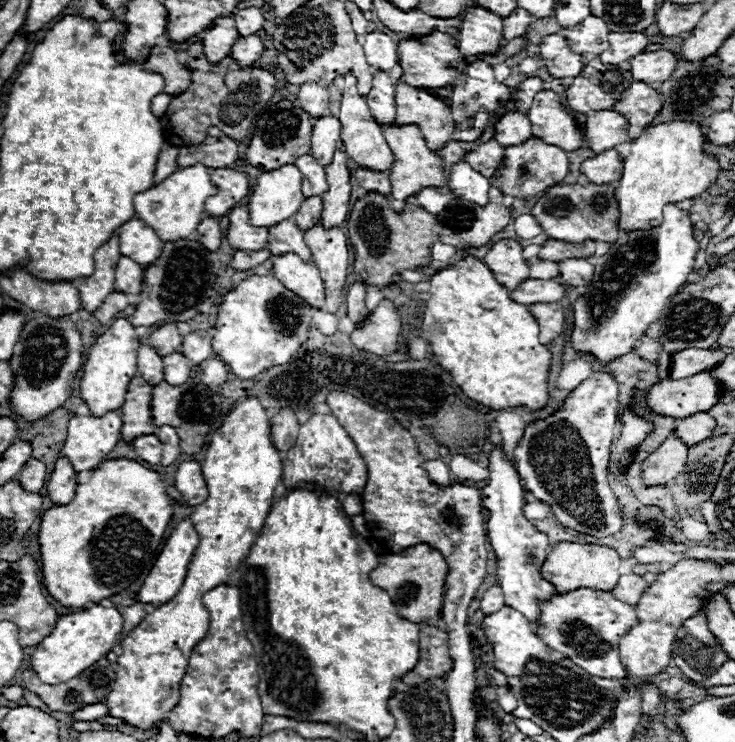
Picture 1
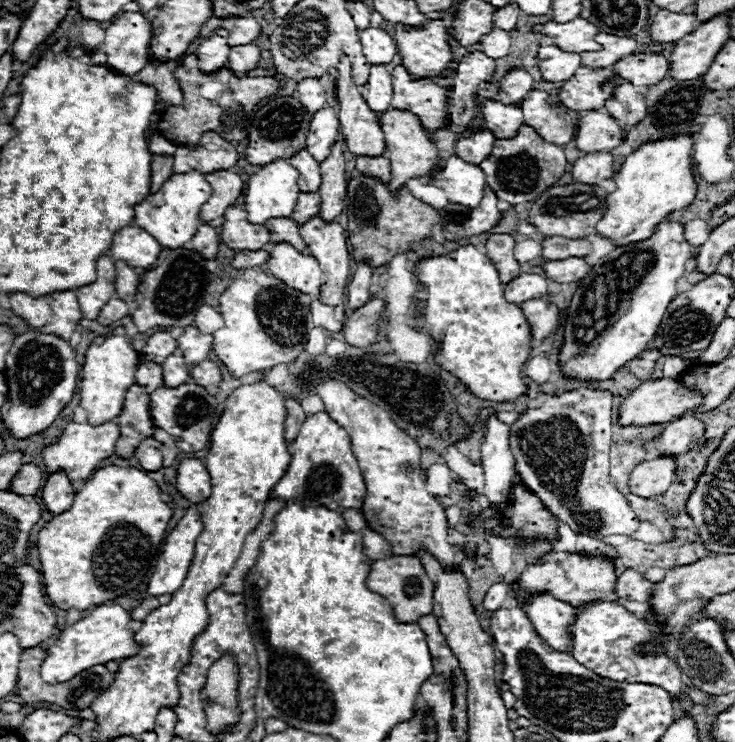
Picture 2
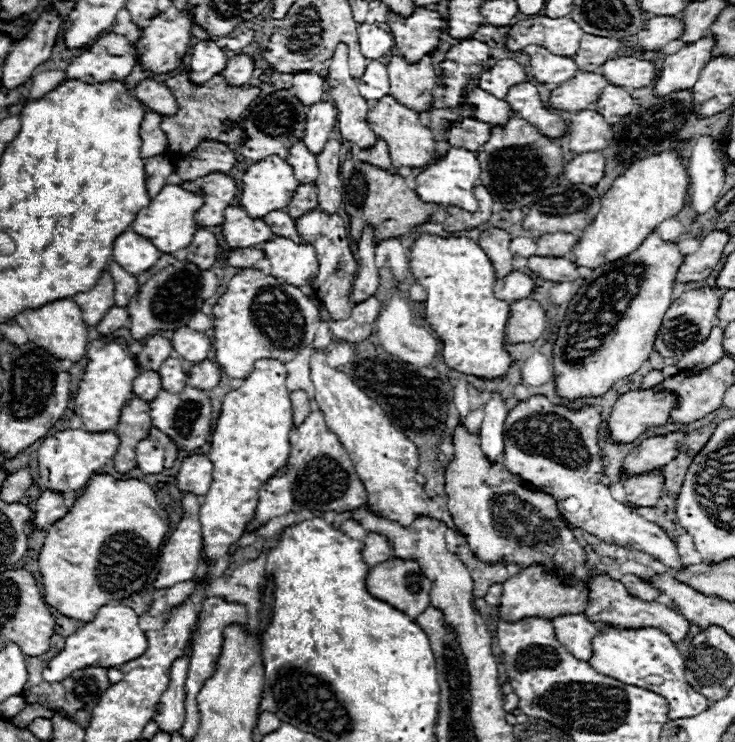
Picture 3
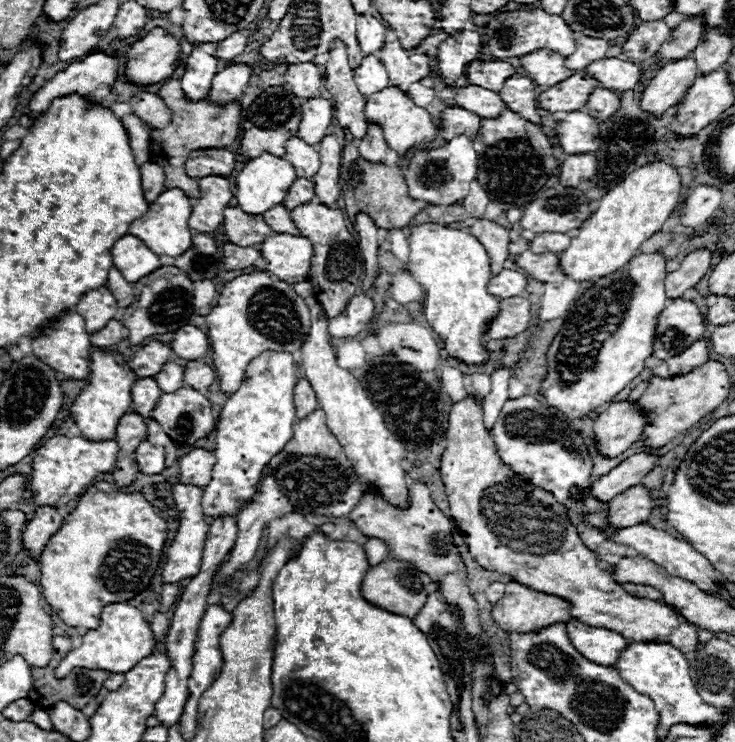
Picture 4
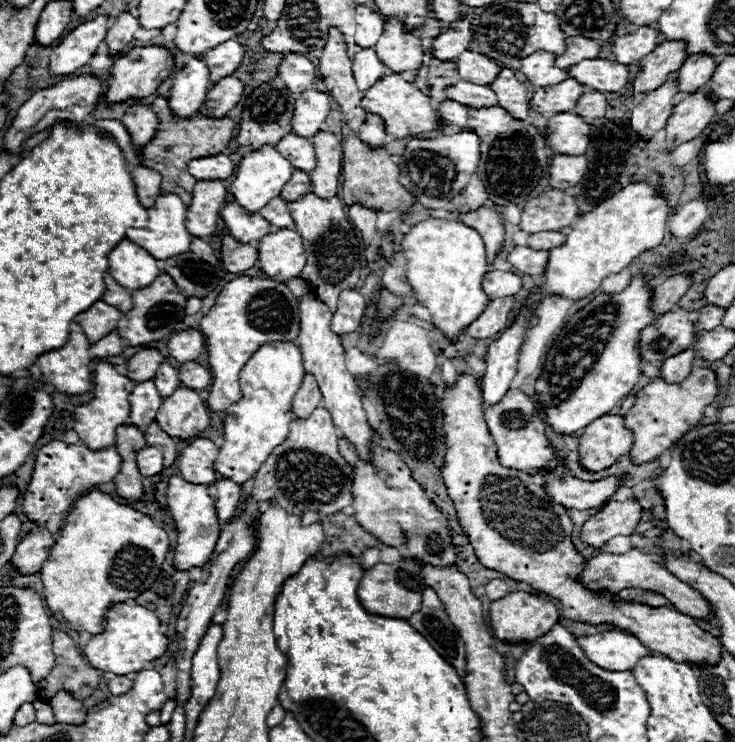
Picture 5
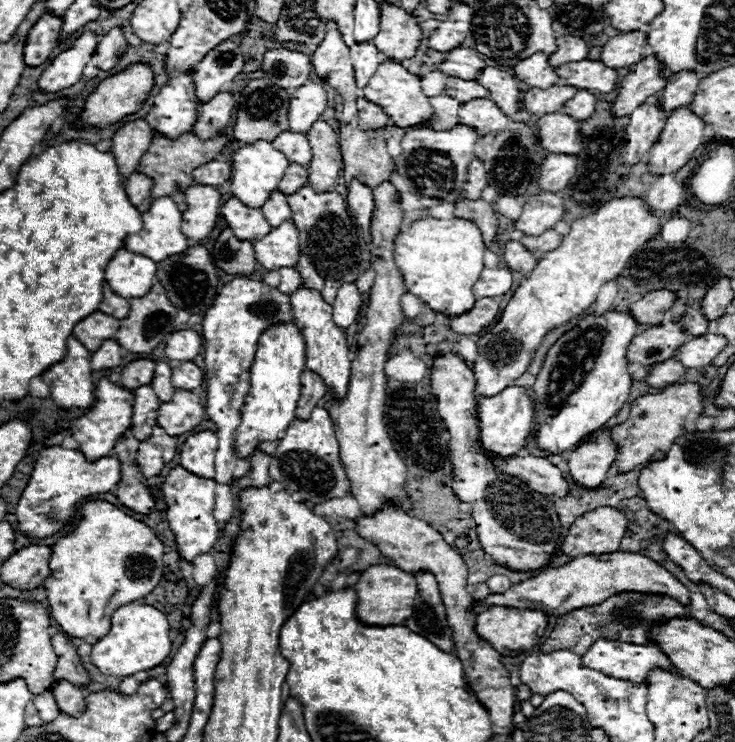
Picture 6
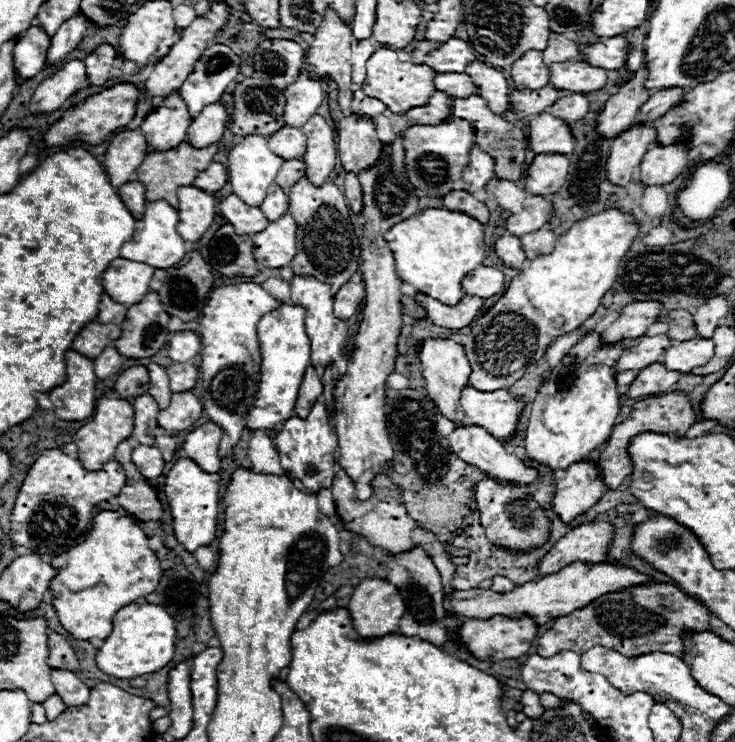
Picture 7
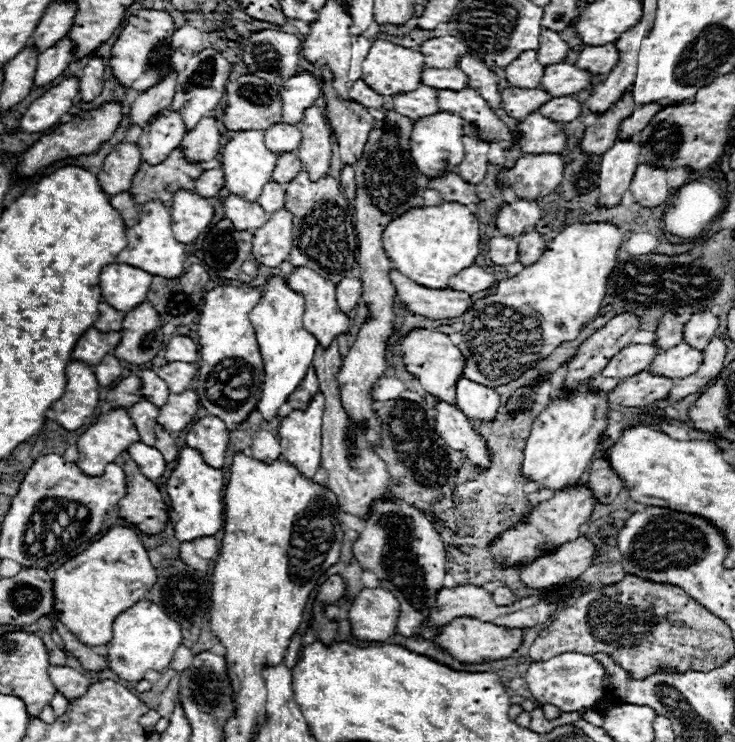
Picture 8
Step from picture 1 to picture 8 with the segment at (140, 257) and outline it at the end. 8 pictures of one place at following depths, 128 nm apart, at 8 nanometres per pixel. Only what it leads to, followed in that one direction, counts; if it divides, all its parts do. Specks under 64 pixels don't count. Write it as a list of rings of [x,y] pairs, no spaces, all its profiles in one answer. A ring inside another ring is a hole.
[[[108,264],[108,268],[104,268],[100,274],[104,302],[122,312],[130,312],[134,306],[146,300],[150,282],[152,274],[128,264]]]

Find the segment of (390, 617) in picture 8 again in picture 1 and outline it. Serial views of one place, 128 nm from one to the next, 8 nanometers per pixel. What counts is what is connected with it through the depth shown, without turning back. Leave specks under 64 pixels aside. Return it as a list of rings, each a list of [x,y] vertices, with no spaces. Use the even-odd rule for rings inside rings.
[[[428,544],[410,546],[404,552],[380,556],[380,564],[372,570],[372,582],[380,584],[380,588],[384,588],[392,596],[392,602],[396,604],[400,616],[412,620],[414,624],[424,622],[428,626],[438,626],[442,620],[446,576],[448,564],[444,556]]]

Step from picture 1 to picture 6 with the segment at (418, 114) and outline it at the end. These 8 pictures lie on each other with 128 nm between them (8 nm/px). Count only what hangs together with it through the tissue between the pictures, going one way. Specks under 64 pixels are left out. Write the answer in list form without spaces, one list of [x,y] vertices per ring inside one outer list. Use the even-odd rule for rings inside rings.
[[[388,2],[380,4],[380,32],[376,36],[374,46],[388,60],[410,60],[414,58],[422,40],[422,30],[414,14],[408,14],[400,6],[392,6]]]

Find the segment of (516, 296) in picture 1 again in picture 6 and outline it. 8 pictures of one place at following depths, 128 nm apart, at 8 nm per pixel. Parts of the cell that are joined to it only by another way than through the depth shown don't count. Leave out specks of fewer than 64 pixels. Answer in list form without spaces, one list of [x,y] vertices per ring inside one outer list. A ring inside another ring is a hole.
[[[484,268],[472,292],[476,298],[486,298],[486,296],[494,298],[494,296],[504,296],[510,288],[512,288],[512,274],[508,268],[500,268],[500,270]]]

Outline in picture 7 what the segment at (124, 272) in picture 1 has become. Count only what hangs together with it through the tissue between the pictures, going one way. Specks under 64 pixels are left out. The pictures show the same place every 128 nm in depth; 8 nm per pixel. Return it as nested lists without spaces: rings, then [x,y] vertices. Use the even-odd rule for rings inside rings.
[[[104,292],[102,302],[100,302],[100,316],[96,316],[96,320],[102,322],[102,324],[110,324],[110,322],[120,324],[120,322],[124,320],[124,316],[126,316],[126,310],[128,310],[128,306],[114,302],[114,300]]]

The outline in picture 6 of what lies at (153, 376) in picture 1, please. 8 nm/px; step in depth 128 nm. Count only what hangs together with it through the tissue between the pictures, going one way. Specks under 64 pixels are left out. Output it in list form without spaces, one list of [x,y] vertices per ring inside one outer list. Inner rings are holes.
[[[140,386],[134,392],[134,414],[132,414],[132,434],[136,440],[146,440],[156,426],[156,414],[162,402],[158,400],[152,386]]]

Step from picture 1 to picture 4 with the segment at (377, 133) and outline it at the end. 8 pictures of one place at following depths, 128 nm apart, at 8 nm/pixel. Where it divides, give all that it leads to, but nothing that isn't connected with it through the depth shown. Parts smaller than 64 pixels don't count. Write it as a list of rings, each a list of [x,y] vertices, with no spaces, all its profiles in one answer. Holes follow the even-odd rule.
[[[336,40],[328,54],[330,54],[330,60],[326,64],[324,86],[332,94],[336,120],[356,140],[362,140],[368,132],[368,120],[364,116],[366,96],[358,92],[356,82],[354,82],[354,70],[348,66],[348,54],[344,62],[342,40]],[[360,116],[362,116],[362,124],[360,124]]]

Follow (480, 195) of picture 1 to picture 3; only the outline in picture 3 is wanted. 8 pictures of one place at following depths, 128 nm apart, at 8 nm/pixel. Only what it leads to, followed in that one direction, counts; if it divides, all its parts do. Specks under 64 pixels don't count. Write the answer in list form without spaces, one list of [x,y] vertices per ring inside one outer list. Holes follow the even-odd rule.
[[[452,146],[444,158],[440,158],[436,164],[430,164],[428,168],[424,168],[424,172],[416,178],[416,184],[418,184],[416,194],[424,202],[458,206],[458,208],[464,208],[466,212],[476,212],[478,202],[474,198],[472,190],[474,190],[474,186],[480,184],[480,174],[482,174],[482,166],[480,166],[476,154],[470,150]]]

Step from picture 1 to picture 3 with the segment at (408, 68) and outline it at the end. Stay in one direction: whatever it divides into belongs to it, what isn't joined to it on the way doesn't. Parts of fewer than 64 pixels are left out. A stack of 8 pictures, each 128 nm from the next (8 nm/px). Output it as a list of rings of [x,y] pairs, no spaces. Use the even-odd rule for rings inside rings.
[[[416,8],[410,18],[400,18],[388,12],[388,26],[402,58],[408,64],[416,64],[438,50],[440,34],[446,28],[446,22],[434,10]]]

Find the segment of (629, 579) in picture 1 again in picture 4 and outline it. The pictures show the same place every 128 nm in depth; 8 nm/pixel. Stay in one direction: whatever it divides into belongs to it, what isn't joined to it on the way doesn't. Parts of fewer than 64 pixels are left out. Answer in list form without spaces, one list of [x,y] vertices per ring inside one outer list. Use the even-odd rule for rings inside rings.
[[[630,582],[624,584],[624,590],[626,590],[628,594],[632,594],[632,596],[638,596],[638,598],[660,600],[660,596],[662,596],[662,594],[660,594],[656,588],[652,588],[652,586],[640,586],[640,584],[630,584]]]

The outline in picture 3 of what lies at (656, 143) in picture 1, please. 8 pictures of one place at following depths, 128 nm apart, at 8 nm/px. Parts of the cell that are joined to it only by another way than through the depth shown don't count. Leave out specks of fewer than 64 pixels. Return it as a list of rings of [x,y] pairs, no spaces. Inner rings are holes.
[[[674,148],[632,162],[602,196],[602,208],[596,220],[582,232],[580,242],[570,252],[570,258],[574,258],[580,266],[598,268],[634,252],[660,222],[676,216],[684,208],[688,200],[688,186],[690,176],[682,164],[680,152]]]

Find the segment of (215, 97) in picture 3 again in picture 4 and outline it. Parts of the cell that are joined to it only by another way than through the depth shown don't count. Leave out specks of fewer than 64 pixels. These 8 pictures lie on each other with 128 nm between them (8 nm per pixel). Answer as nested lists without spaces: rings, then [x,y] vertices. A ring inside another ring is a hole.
[[[180,78],[178,80],[170,80],[166,82],[160,92],[158,92],[164,102],[168,104],[168,108],[172,108],[172,122],[164,128],[156,128],[152,132],[152,148],[150,148],[150,160],[156,164],[166,164],[166,188],[180,188],[182,192],[186,192],[186,196],[190,200],[198,198],[198,182],[192,180],[190,176],[186,176],[184,172],[184,162],[188,158],[188,154],[196,148],[226,148],[230,146],[240,130],[240,100],[228,102],[224,106],[214,104],[212,100],[204,98],[198,102],[192,102],[184,96],[182,86],[180,86]],[[160,130],[160,132],[158,132]],[[222,138],[222,140],[218,140]],[[216,142],[220,142],[216,146]],[[180,166],[180,168],[176,168]]]

